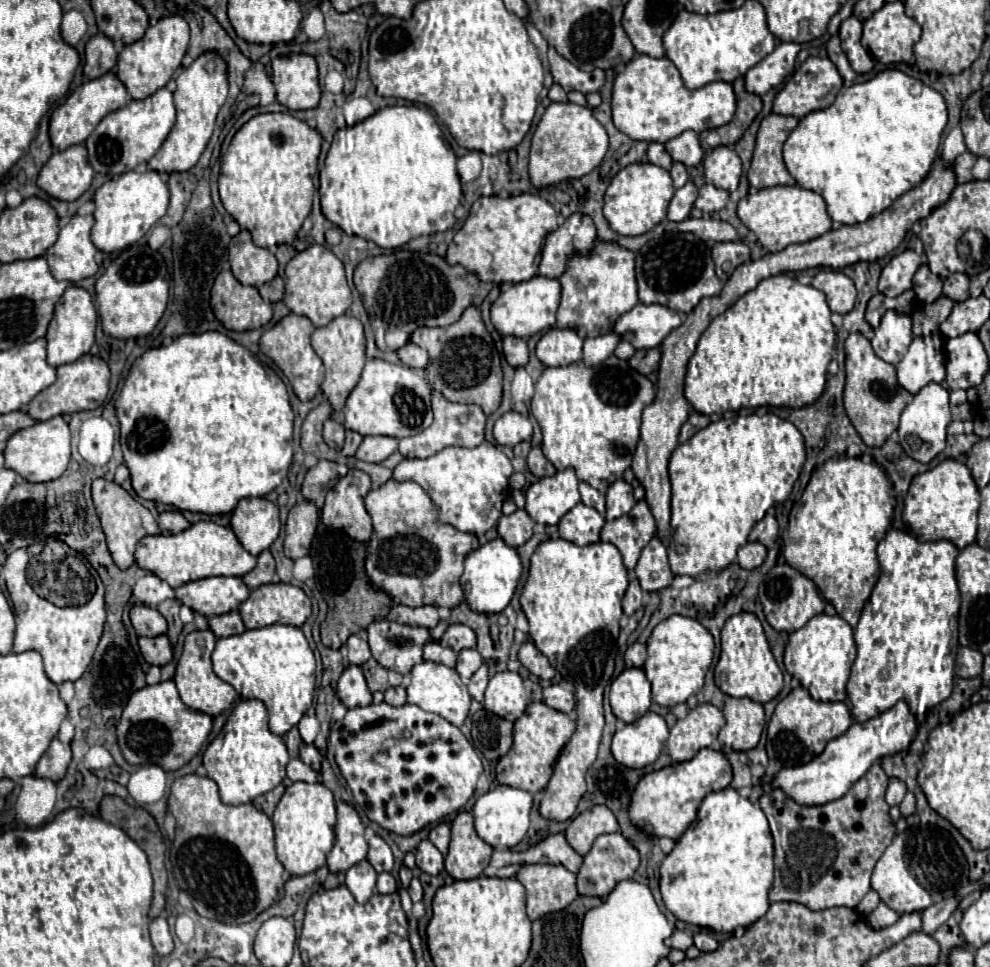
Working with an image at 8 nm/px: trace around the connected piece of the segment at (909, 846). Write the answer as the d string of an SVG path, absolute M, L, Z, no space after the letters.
M923 826L915 830L907 828L903 834L893 838L873 870L871 888L889 908L907 914L921 912L931 904L955 896L955 892L967 882L967 876L969 866L965 854L953 836L939 826Z

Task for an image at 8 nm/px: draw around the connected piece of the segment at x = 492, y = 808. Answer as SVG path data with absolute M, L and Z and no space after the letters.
M495 786L477 798L471 814L475 818L475 830L479 838L483 838L491 848L513 848L527 834L531 822L531 808L533 796L529 792L513 786Z

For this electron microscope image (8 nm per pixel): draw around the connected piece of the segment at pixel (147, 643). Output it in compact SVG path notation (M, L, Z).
M155 636L155 638L139 638L139 648L145 658L145 662L153 666L165 666L171 662L171 644L167 636Z

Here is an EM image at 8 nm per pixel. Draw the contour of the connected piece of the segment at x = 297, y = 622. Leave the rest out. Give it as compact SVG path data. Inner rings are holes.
M265 584L263 588L251 590L249 598L239 606L239 614L243 618L245 628L263 628L269 624L289 624L289 626L303 626L303 622L311 616L311 600L307 594L293 584Z

